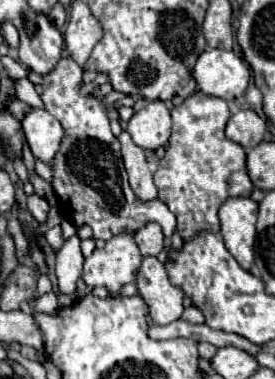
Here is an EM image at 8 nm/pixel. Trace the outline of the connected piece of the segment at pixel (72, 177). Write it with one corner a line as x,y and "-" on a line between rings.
62,58
58,66
44,76
42,102
46,110
60,120
66,132
66,138
62,140
62,146
52,166
53,190
62,203
62,214
75,223
77,229
84,225
90,226
95,240
108,241
118,235
120,230
138,230
146,222
160,224
164,236
170,238
176,230
176,216
168,210
168,206
162,200
146,202
130,190
120,156
120,142
110,130
110,119
106,108
102,106
102,100
94,98
92,94
80,94
82,72
84,70
74,60

